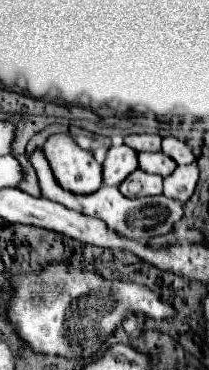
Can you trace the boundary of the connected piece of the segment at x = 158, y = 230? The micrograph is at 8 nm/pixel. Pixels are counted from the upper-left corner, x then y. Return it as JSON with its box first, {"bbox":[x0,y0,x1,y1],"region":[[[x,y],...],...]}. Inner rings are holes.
{"bbox":[29,151,183,243],"region":[[[35,151],[29,157],[31,165],[37,171],[37,181],[39,181],[39,189],[41,189],[41,197],[55,201],[55,203],[63,203],[63,207],[69,207],[77,213],[85,213],[89,217],[97,217],[101,219],[111,231],[117,231],[117,235],[125,235],[127,239],[145,243],[151,237],[157,235],[165,235],[173,229],[173,225],[183,217],[183,203],[177,203],[173,199],[167,199],[165,195],[157,195],[157,197],[141,197],[141,199],[127,199],[119,193],[117,187],[107,187],[101,185],[99,191],[91,193],[91,195],[73,195],[65,189],[59,187],[59,183],[53,179],[53,173],[47,165],[47,159],[43,157],[41,151]],[[135,221],[135,223],[133,223]]]}

